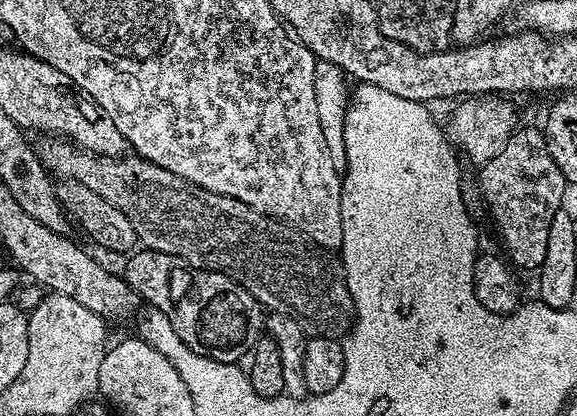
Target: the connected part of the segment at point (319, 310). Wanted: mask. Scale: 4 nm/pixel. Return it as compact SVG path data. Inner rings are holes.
M51 139L48 141L51 141L51 142L49 142L48 145L44 147L44 149L41 149L41 160L43 162L44 169L46 169L48 171L53 170L54 176L59 179L62 179L65 177L68 177L69 179L77 179L81 183L85 183L85 187L89 187L93 191L97 191L97 195L101 195L101 199L105 199L109 203L113 203L113 207L117 207L117 211L121 211L121 215L125 215L129 219L129 223L133 223L133 231L135 232L135 236L136 236L138 244L140 246L143 246L143 247L149 246L149 248L151 248L153 251L161 251L165 255L171 255L172 257L180 257L180 259L182 259L183 262L185 262L187 265L192 265L194 269L208 269L208 271L211 273L224 273L227 277L233 278L237 282L238 285L240 285L241 287L245 287L245 291L249 291L252 295L254 295L258 299L259 304L263 306L264 310L270 311L271 313L284 313L285 315L289 315L289 319L293 319L293 323L297 323L297 327L301 327L301 331L303 333L306 333L308 337L333 337L333 338L339 339L339 338L342 338L344 336L344 334L346 334L348 332L348 330L350 330L350 328L353 324L353 314L355 311L355 304L353 303L353 299L349 295L349 287L347 286L347 278L346 278L342 268L340 268L340 266L338 264L336 264L336 262L334 265L334 263L331 262L329 258L327 258L330 256L328 256L328 254L326 252L324 252L324 250L316 247L314 244L312 244L312 242L308 241L307 238L304 237L302 233L295 232L295 230L292 229L290 225L288 225L276 218L267 217L266 215L264 215L264 213L258 213L258 211L256 211L253 207L249 207L248 205L246 205L245 203L241 203L237 199L233 199L232 197L226 197L225 195L217 195L213 191L209 191L208 189L202 189L201 187L197 187L193 183L189 183L185 179L181 179L177 175L173 175L172 173L170 173L169 171L165 171L161 167L157 167L156 165L152 165L151 162L149 162L149 161L144 161L143 158L138 155L120 155L118 157L100 157L98 155L84 153L82 149L77 149L77 148L75 148L74 145L72 145L70 143L67 144L64 140L61 140L61 139ZM63 156L67 156L68 159L71 161L80 161L81 164L87 165L87 166L85 166L84 169L78 169L78 167L75 165L59 165L63 161Z

